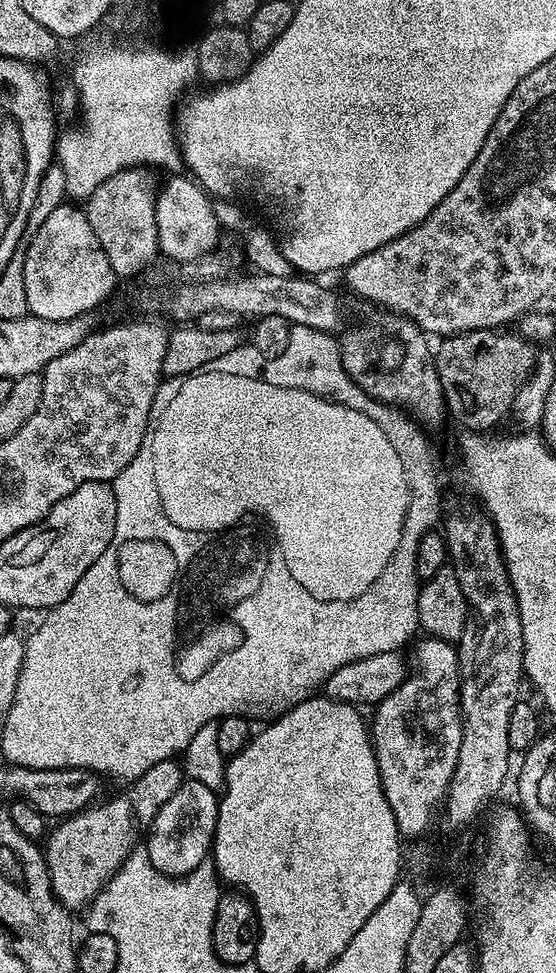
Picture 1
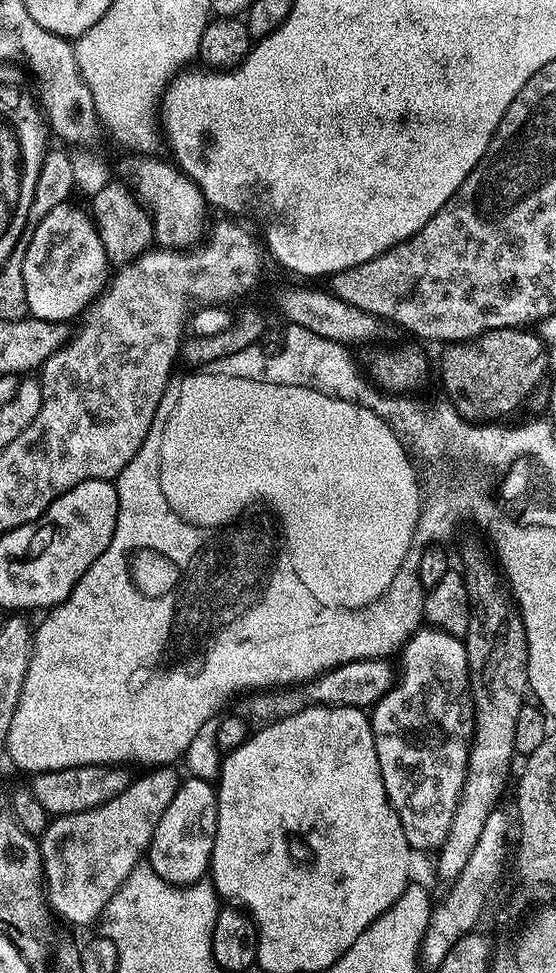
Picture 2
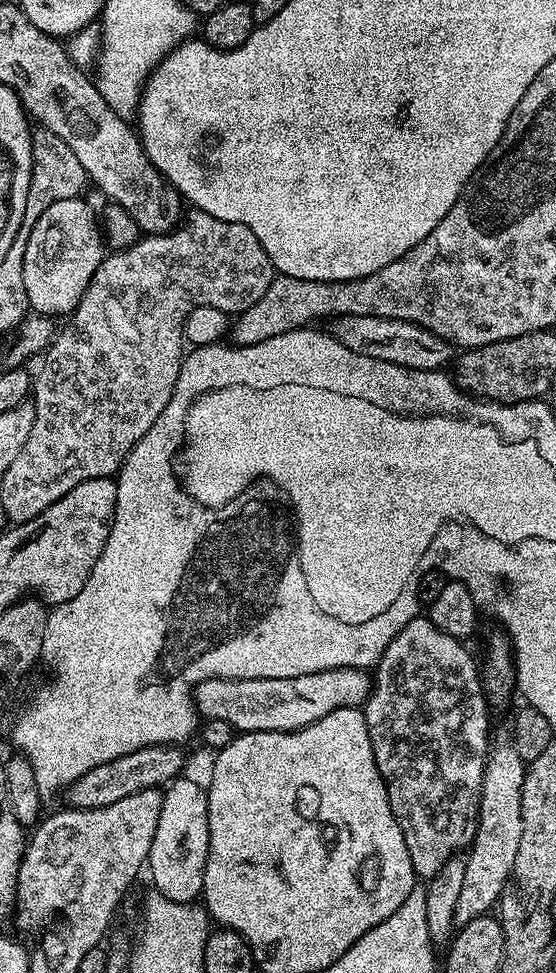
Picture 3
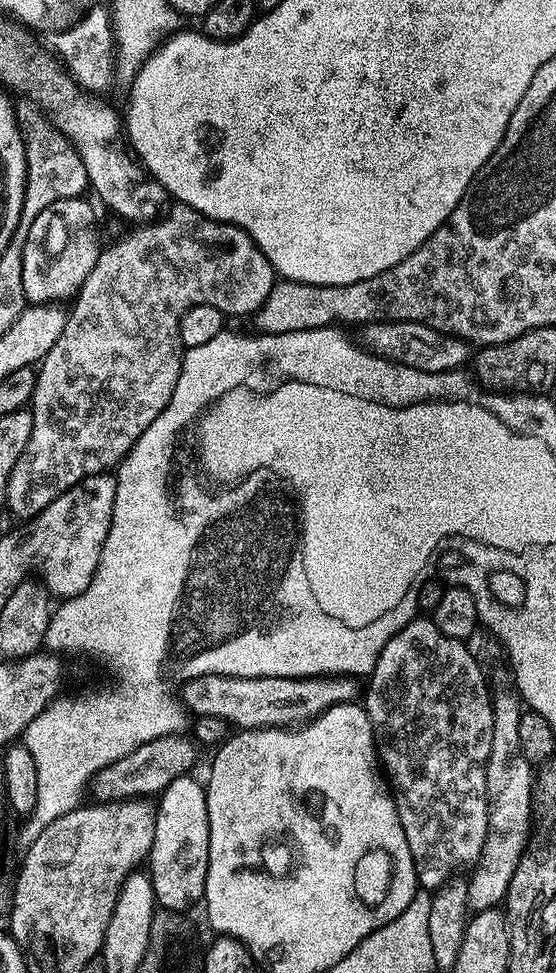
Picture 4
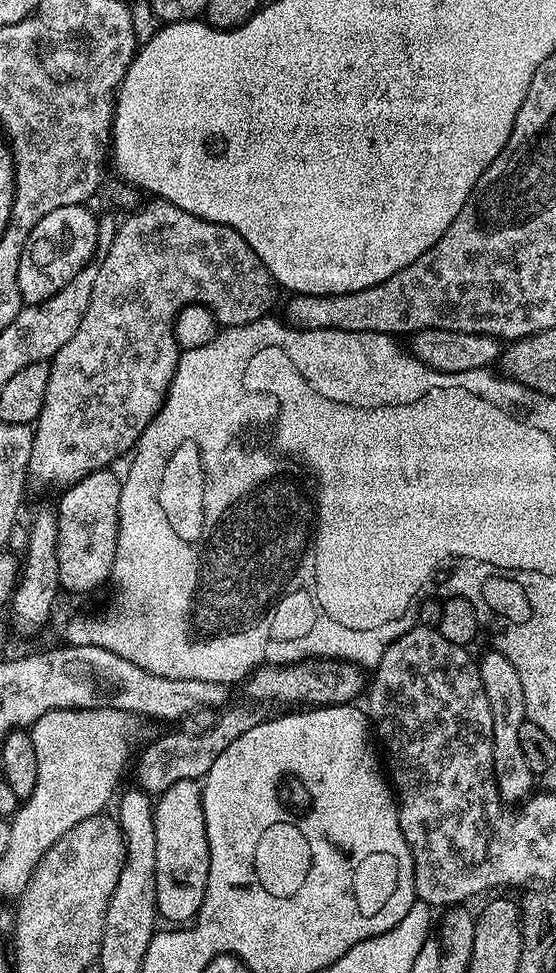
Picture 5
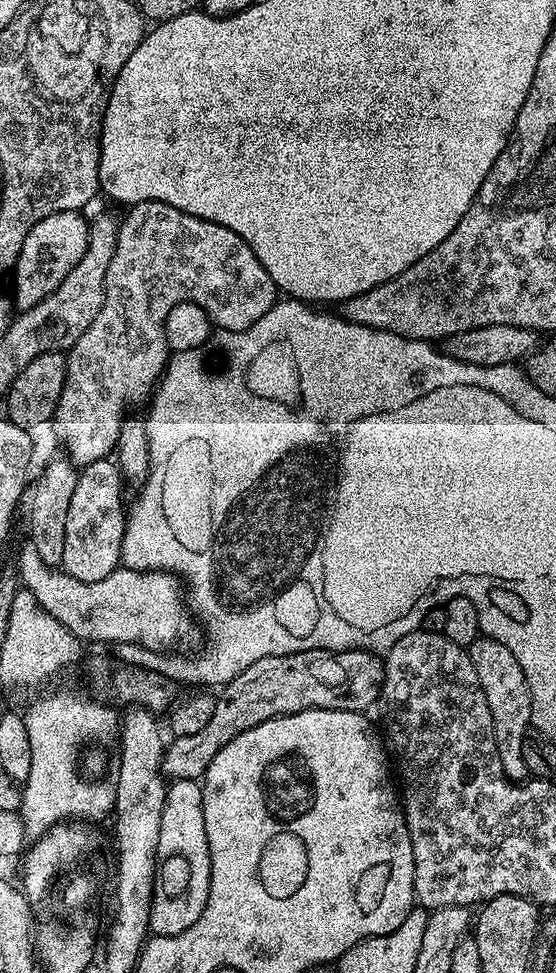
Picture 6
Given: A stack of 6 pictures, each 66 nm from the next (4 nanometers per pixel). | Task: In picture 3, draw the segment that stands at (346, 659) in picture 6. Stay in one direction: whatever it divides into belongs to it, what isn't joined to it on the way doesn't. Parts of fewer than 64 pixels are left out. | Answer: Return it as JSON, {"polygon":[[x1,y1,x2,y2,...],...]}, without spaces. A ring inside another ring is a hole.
{"polygon":[[155,744,142,750,134,750,134,754,122,754,122,758,102,762,94,766,94,770,86,770,86,774,82,774,73,784,68,785,67,803,74,808,114,806,114,802,130,798,130,794,138,794,147,788,167,786,183,773,180,771,184,768,184,750,174,744]]}

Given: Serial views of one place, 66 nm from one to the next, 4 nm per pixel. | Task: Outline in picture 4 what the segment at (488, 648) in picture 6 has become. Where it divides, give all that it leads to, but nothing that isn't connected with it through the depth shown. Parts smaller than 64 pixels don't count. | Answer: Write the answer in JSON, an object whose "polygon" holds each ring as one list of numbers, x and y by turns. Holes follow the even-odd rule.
{"polygon":[[508,688,492,692,494,734,490,738,490,758,484,763,486,835,480,846,479,861,467,877,468,907,476,912,505,903,510,882,526,852,532,808,534,812,534,765,522,754,522,742,518,739,522,701]]}

